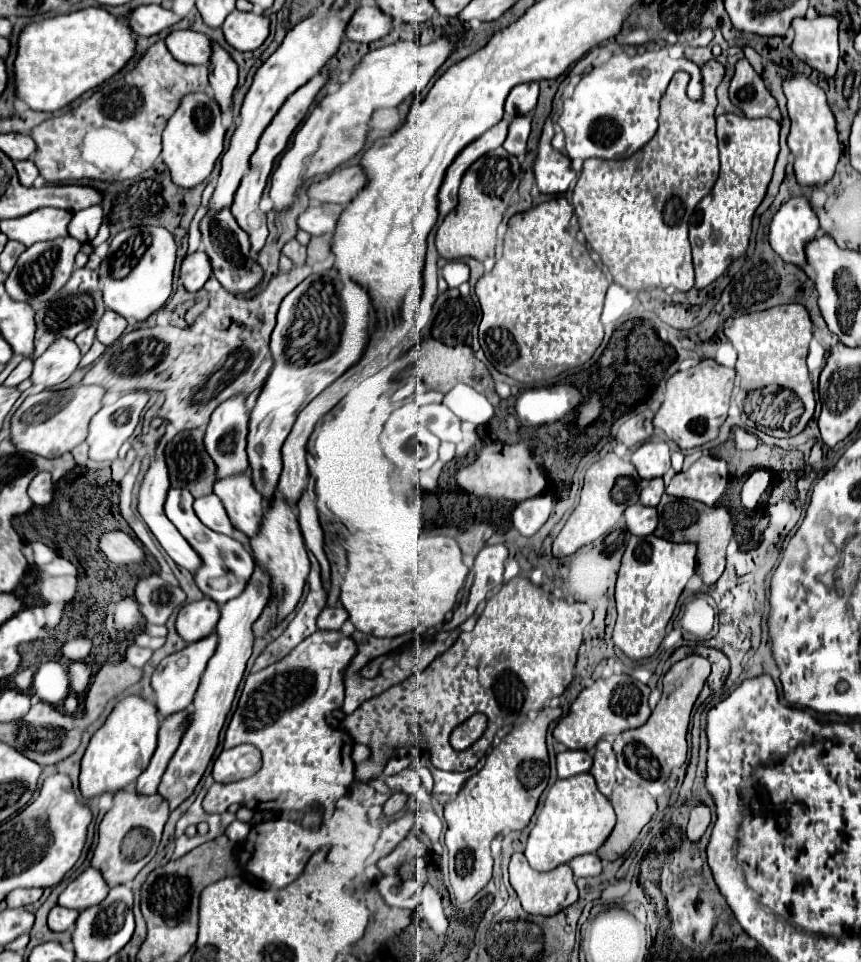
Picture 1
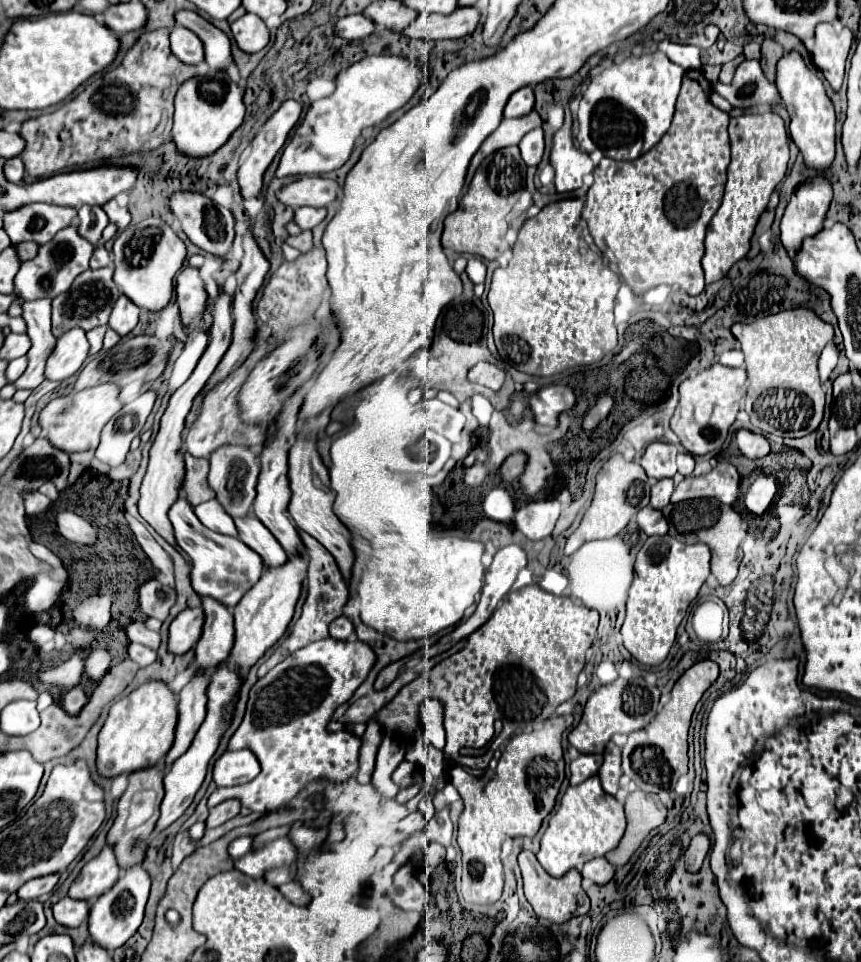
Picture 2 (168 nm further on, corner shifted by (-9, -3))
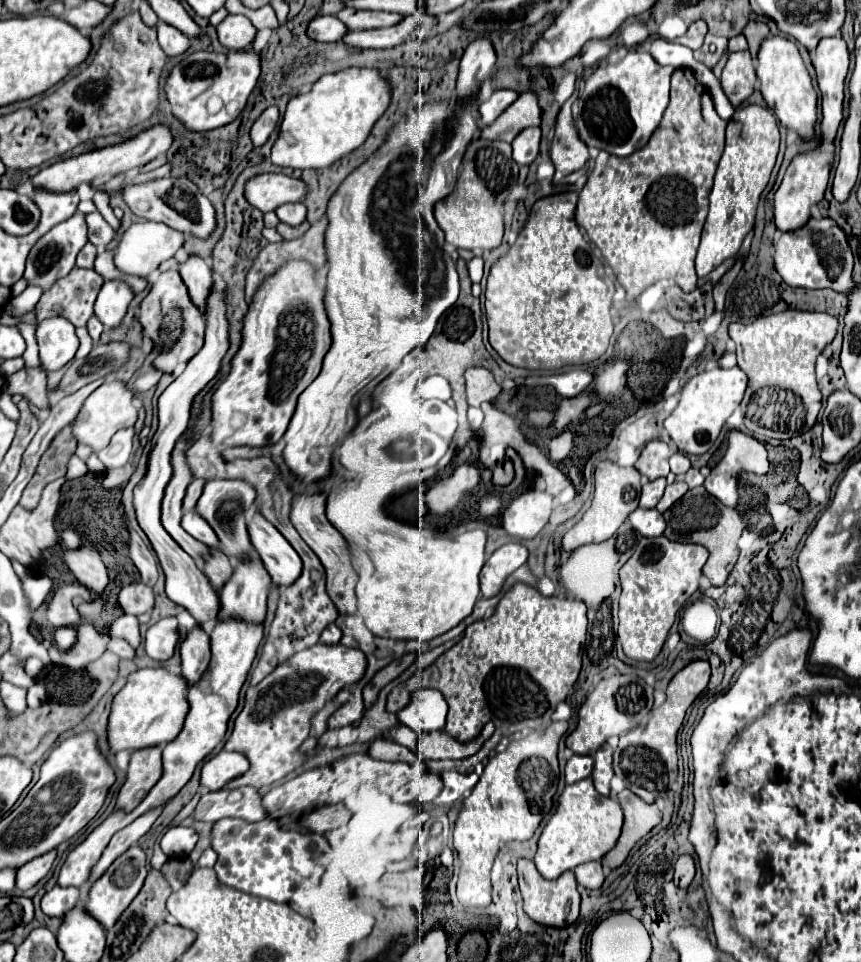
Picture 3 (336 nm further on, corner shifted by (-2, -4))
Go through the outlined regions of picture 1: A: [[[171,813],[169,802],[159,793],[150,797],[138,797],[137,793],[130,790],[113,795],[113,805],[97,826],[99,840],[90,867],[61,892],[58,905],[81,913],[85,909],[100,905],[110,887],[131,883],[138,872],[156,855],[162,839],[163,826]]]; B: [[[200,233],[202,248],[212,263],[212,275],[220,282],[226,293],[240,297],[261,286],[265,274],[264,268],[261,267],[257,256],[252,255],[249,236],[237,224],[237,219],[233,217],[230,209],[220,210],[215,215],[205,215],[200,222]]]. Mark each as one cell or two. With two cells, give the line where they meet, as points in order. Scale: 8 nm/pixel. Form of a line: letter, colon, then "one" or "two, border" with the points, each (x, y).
A: two, border (90, 867), (92, 866), (96, 869), (110, 886)
B: one

